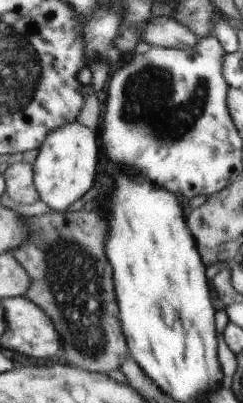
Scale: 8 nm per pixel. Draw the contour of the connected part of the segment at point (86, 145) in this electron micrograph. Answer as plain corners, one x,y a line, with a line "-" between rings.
78,121
50,132
33,163
35,184
41,201
52,211
65,212
94,187
98,179
98,167
101,167
101,156
100,133

